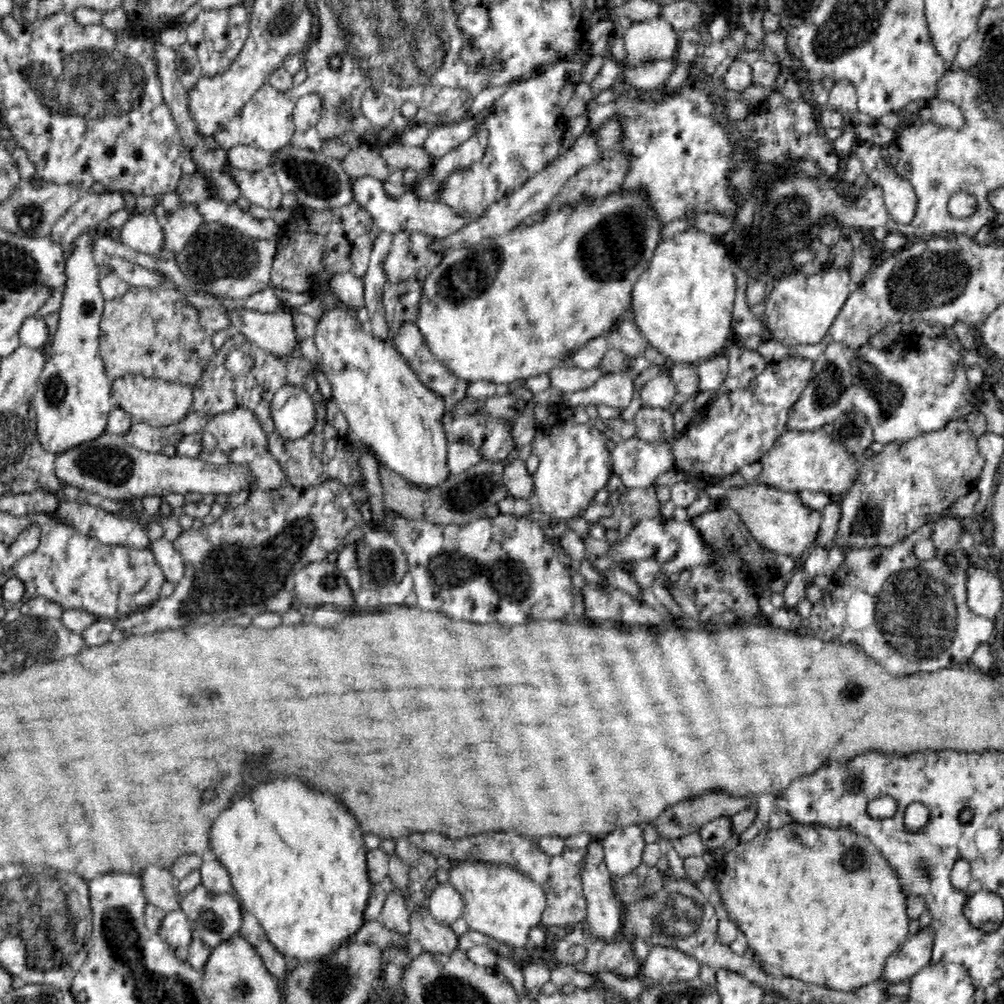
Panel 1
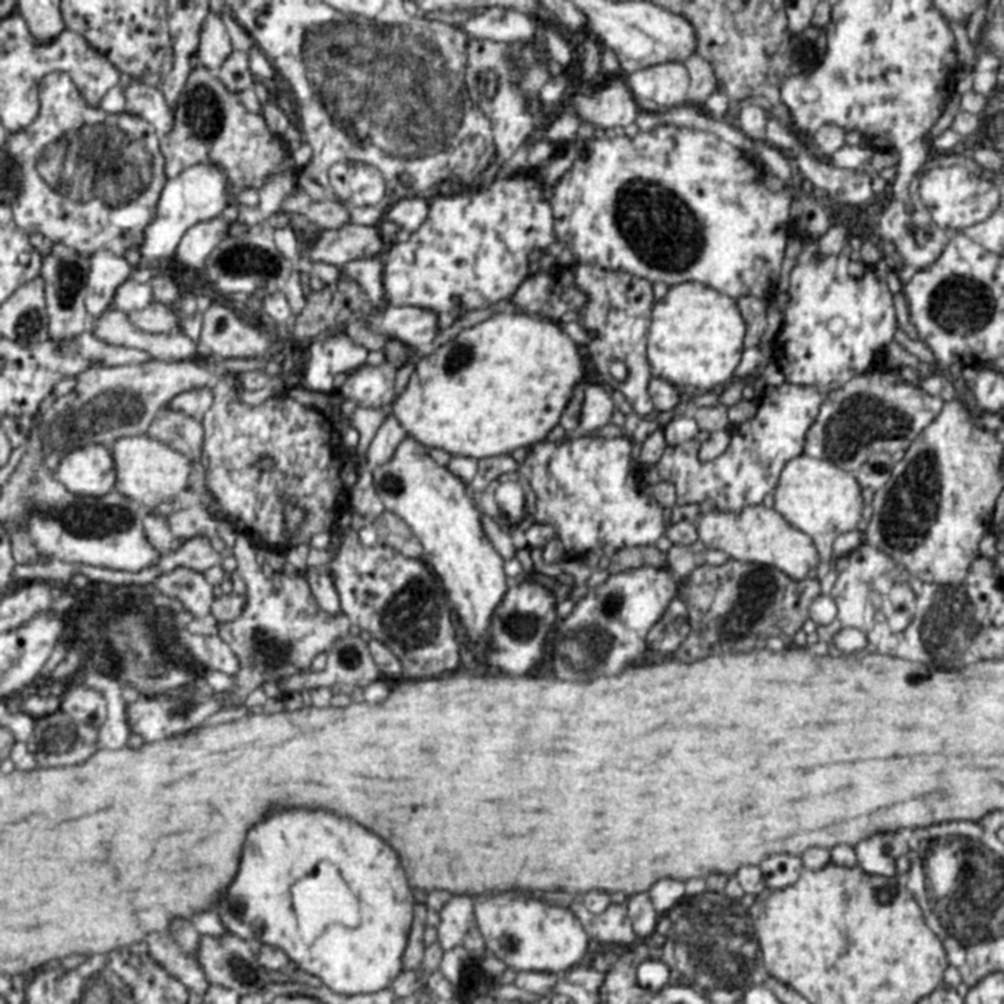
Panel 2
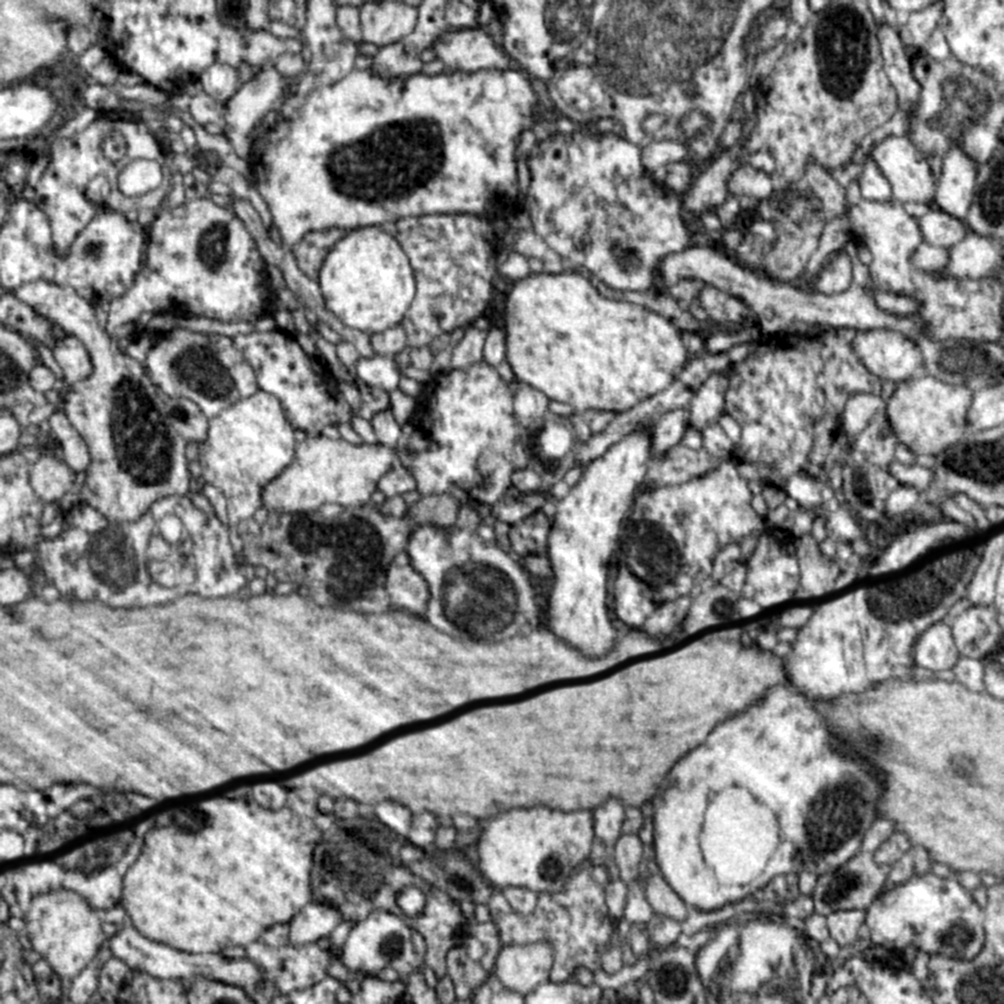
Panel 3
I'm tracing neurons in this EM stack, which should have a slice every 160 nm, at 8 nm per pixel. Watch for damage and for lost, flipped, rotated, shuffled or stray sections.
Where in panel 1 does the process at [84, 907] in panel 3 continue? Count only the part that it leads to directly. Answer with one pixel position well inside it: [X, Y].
[942, 995]

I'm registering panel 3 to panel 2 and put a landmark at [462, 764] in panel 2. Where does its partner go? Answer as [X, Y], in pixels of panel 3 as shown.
[594, 689]

